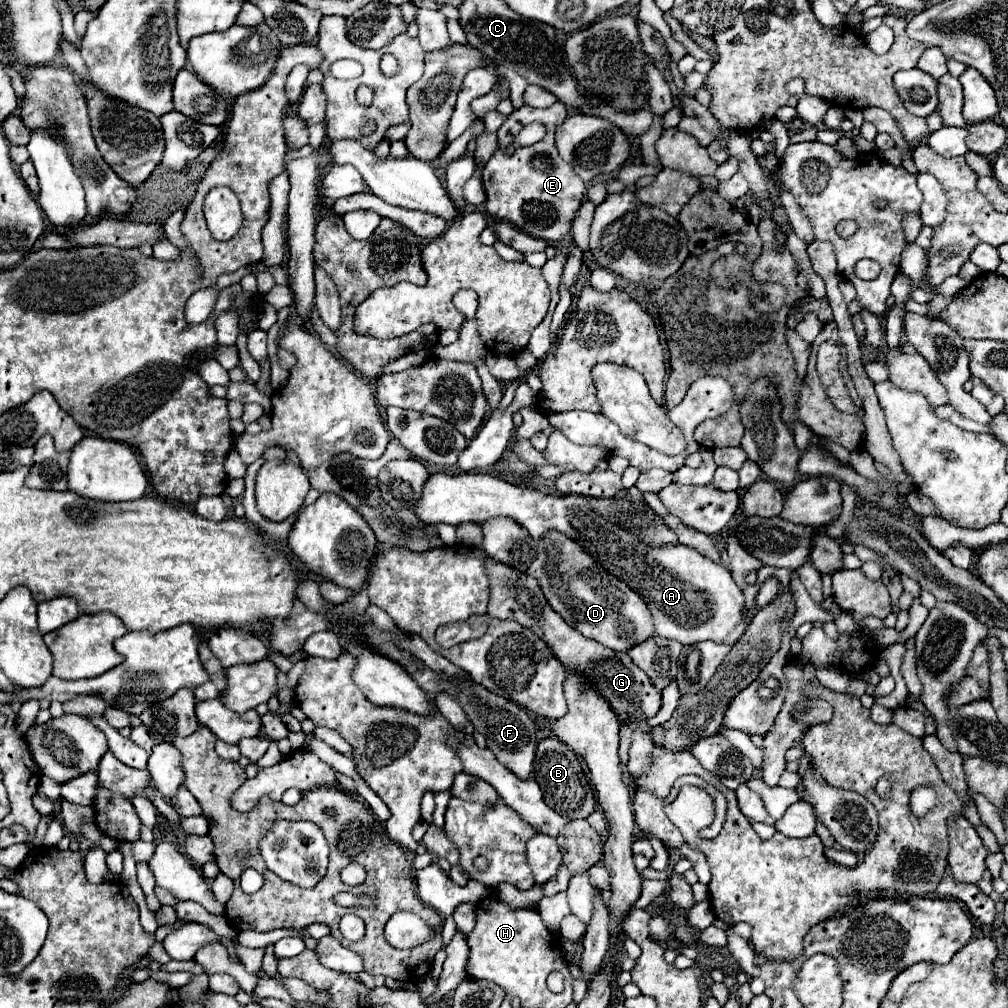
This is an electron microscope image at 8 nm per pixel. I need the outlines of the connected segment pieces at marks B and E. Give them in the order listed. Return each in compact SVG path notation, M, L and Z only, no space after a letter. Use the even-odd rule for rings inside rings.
M546 738L538 744L536 758L534 758L534 780L540 786L546 804L570 820L586 818L596 808L594 792L592 792L592 786L588 782L588 776L586 776L586 770L584 770L580 756L574 754L558 738Z
M562 102L552 104L550 108L532 108L522 106L514 110L498 130L498 150L490 156L482 170L482 182L486 190L486 210L488 214L506 220L534 238L546 242L560 242L572 230L572 220L578 208L584 202L586 186L574 174L572 166L566 164L554 146L554 132L566 118L568 110ZM530 122L542 122L546 126L546 136L532 144L518 148L514 154L506 154L504 142L512 140L512 134L520 132Z

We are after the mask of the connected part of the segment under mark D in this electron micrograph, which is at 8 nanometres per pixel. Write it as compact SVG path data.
M492 518L482 524L484 554L496 562L516 568L540 582L542 594L548 604L582 636L596 640L612 650L628 652L628 648L652 638L656 634L652 614L644 600L622 584L616 576L608 574L592 560L574 540L560 532L548 532L544 538L534 540L512 518Z

